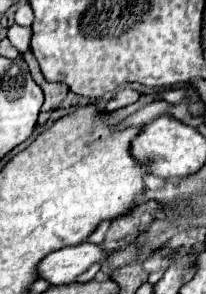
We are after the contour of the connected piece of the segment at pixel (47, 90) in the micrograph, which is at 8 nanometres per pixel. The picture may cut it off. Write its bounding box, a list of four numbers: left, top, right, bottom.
[22,50,68,124]

